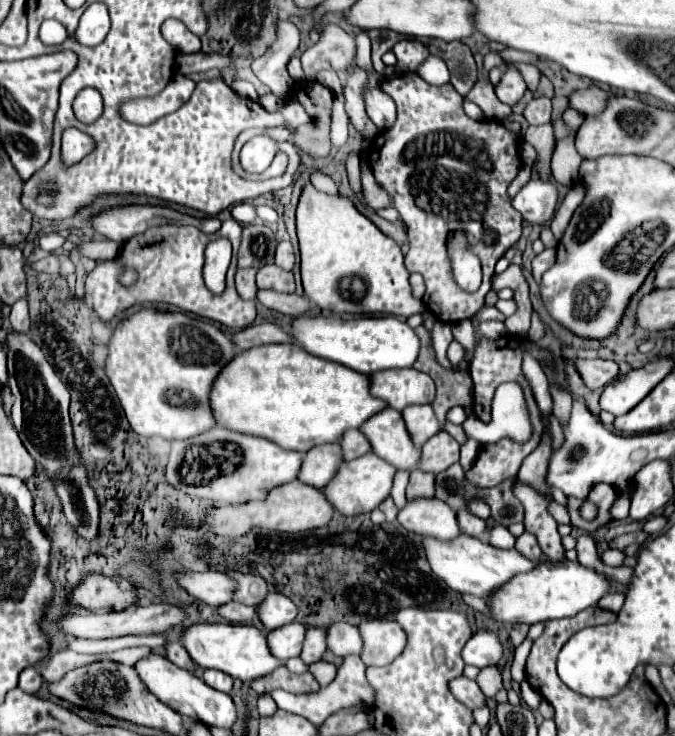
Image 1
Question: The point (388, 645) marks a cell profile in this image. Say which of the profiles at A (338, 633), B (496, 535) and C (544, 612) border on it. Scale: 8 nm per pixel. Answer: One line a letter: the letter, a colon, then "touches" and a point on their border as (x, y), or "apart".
A: touches (361, 638)
B: apart
C: apart

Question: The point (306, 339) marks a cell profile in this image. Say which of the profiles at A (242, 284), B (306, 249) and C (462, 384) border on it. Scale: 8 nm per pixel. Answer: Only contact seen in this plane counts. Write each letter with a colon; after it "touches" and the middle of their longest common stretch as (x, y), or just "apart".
A: apart
B: touches (358, 316)
C: touches (419, 347)

